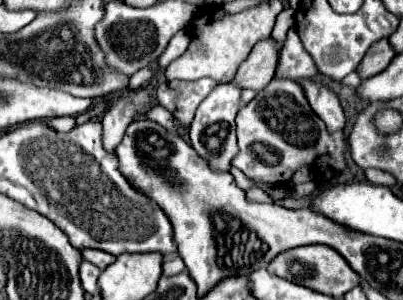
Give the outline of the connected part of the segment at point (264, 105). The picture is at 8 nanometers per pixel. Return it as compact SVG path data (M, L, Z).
M273 77L271 83L259 91L249 105L239 109L237 141L239 153L233 159L233 167L241 169L257 183L285 185L301 165L311 169L321 165L329 165L335 171L345 169L343 133L327 131L325 123L309 107L303 87L293 79Z

